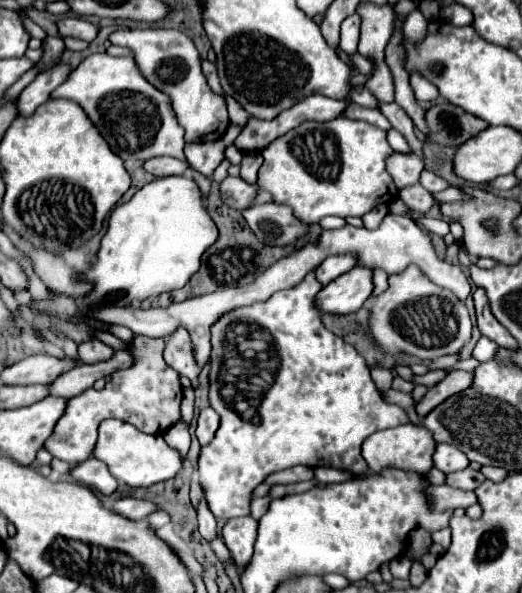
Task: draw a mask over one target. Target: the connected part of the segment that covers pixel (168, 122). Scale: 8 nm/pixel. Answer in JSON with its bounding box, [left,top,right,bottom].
[51,53,185,161]

